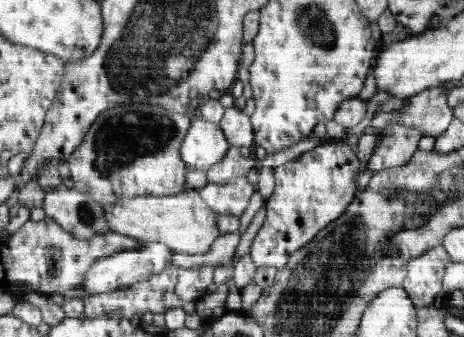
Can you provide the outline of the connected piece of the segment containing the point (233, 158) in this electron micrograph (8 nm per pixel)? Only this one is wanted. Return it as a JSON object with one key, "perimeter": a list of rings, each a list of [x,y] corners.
{"perimeter":[[[230,146],[225,157],[208,169],[207,181],[218,185],[229,185],[234,180],[249,175],[252,167],[259,167],[255,156],[245,158],[241,155],[240,148]]]}

